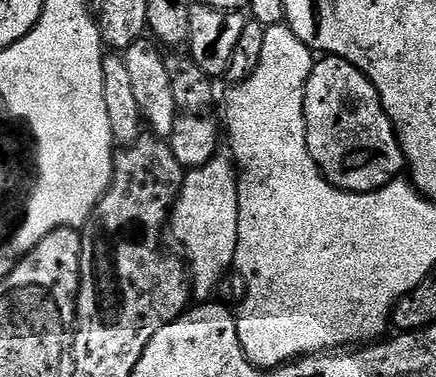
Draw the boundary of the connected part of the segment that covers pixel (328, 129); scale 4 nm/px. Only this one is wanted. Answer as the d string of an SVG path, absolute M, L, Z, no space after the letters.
M340 56L316 59L305 86L307 145L325 179L347 192L372 192L404 171L405 157L377 90L361 70Z

